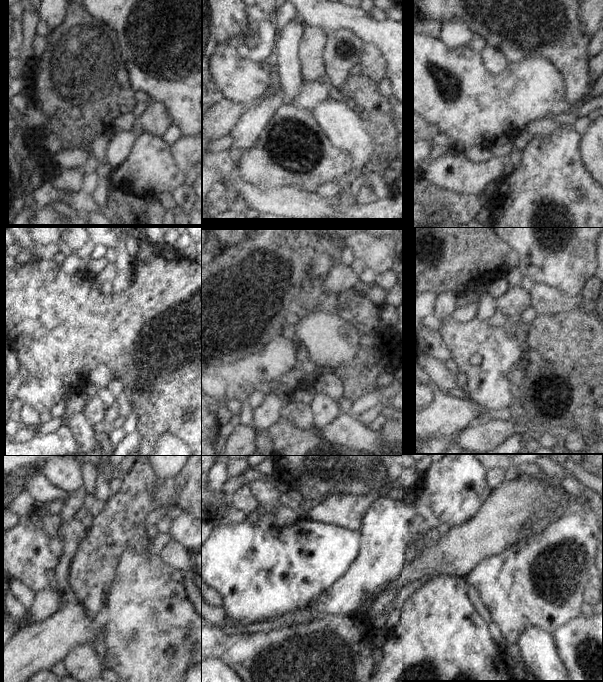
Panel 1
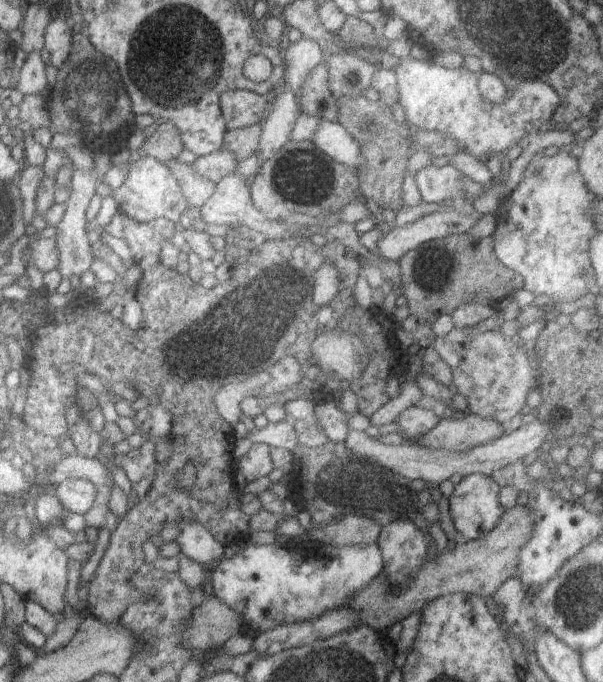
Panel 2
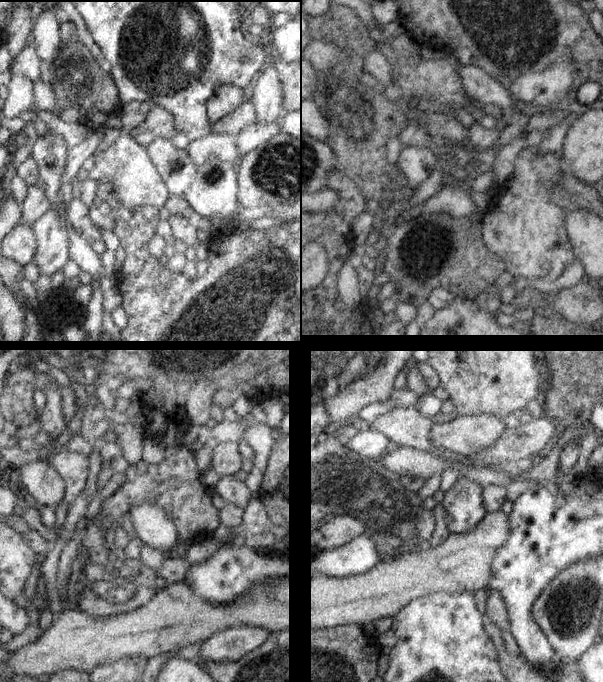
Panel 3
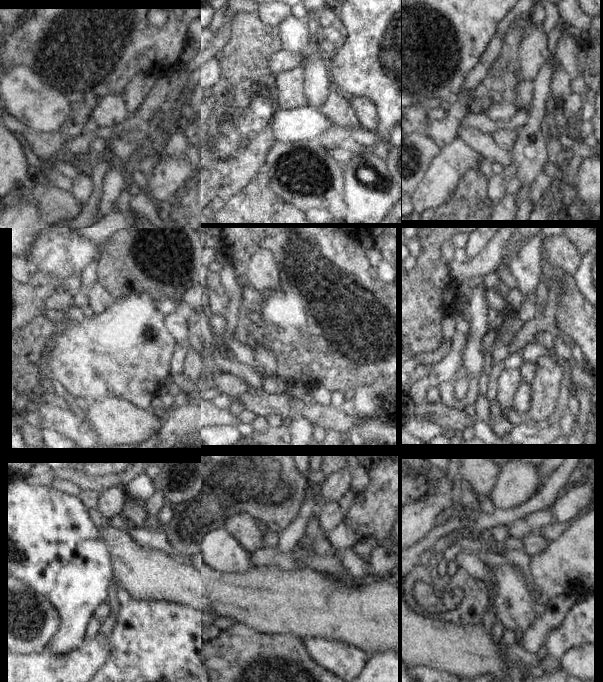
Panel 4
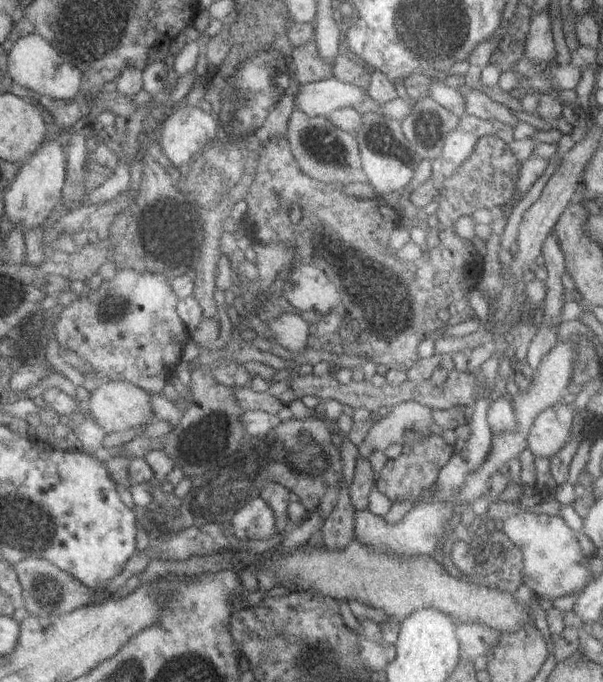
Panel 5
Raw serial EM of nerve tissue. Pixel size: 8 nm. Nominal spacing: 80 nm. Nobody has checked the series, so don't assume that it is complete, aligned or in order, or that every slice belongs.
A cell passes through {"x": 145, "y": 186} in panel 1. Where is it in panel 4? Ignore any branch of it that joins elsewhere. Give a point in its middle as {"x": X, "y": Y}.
{"x": 442, "y": 176}

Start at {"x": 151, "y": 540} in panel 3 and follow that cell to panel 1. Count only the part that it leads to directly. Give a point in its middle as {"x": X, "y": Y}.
{"x": 188, "y": 531}

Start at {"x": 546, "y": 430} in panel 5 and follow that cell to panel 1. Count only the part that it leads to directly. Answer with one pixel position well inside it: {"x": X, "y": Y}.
{"x": 65, "y": 472}

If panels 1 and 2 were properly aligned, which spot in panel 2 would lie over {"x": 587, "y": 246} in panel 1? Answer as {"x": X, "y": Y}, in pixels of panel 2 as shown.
{"x": 587, "y": 265}

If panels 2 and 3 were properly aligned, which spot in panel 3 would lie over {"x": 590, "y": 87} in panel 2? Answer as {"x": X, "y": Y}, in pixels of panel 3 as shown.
{"x": 577, "y": 76}

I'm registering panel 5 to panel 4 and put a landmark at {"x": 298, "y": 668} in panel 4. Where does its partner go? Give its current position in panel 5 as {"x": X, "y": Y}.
{"x": 337, "y": 637}

